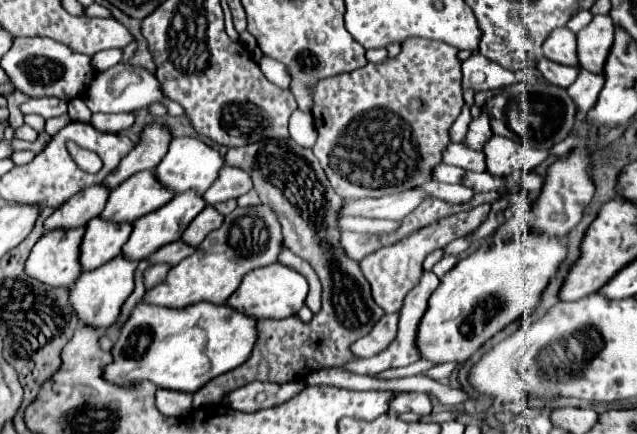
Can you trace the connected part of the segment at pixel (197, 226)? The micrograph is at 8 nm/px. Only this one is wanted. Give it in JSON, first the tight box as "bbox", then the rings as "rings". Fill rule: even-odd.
{"bbox":[181,206,223,246],"rings":[[[207,206],[189,226],[187,226],[187,230],[183,232],[183,236],[181,236],[181,240],[185,242],[185,244],[191,244],[191,246],[197,246],[211,230],[215,230],[215,228],[219,228],[221,226],[221,222],[223,222],[223,216],[215,210],[215,208],[211,208],[211,206]]]}

